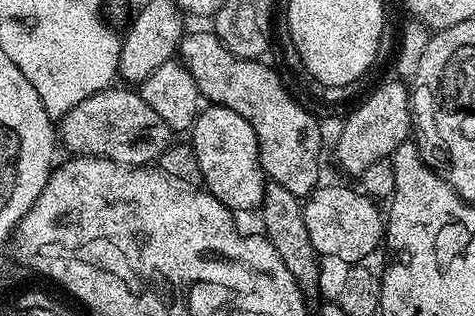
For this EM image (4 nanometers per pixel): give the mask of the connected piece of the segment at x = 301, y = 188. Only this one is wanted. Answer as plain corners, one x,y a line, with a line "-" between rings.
212,30
208,32
189,31
180,41
178,59
186,70
190,70
201,97
208,104
226,106
234,110
234,114
242,114
242,118
246,118
246,122
254,126
254,134
258,138
260,165
265,177
273,184
286,186
290,194
307,198
322,180
320,177
320,124
284,89
279,74
270,65
264,64
263,59
238,58
216,37
215,31

